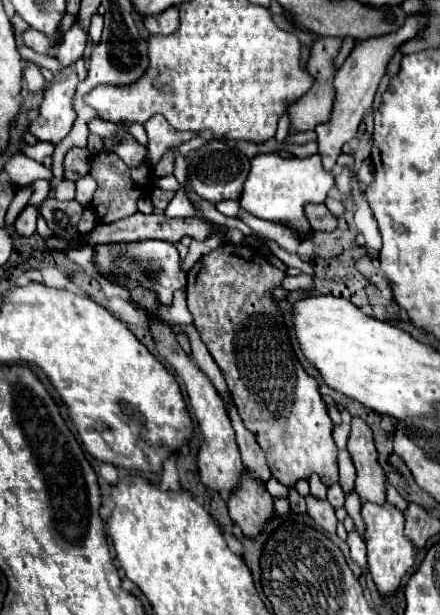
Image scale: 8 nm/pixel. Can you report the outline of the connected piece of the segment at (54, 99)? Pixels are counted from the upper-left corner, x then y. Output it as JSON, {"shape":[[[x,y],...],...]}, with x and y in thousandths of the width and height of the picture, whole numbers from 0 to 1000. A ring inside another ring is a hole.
{"shape":[[[157,117],[143,133],[111,137],[98,150],[98,166],[89,176],[89,192],[70,202],[70,218],[89,228],[107,228],[134,234],[161,211],[170,198],[166,159],[175,146],[180,127],[175,117]]]}

